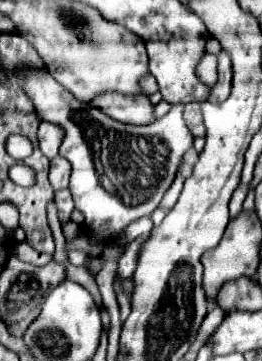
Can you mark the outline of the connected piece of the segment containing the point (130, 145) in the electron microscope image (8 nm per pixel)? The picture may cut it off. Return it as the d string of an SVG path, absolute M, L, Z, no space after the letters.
M33 73L25 79L23 89L43 121L57 123L65 129L59 153L73 165L69 189L75 209L85 215L85 227L95 231L99 241L113 239L131 221L149 215L159 205L185 151L193 145L193 135L183 119L185 103L173 105L173 109L157 123L137 127L119 123L99 107L75 99L49 73Z

